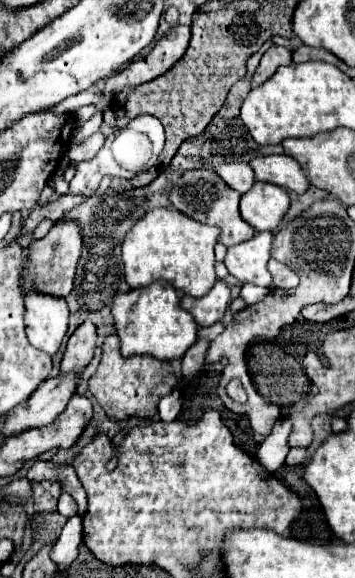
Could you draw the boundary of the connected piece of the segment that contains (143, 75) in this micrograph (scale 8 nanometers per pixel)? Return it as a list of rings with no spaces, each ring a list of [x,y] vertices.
[[[180,23],[172,25],[148,55],[140,57],[138,61],[132,61],[126,69],[106,79],[104,83],[106,97],[112,99],[124,87],[142,85],[166,73],[186,53],[188,43],[190,43],[190,27]]]

